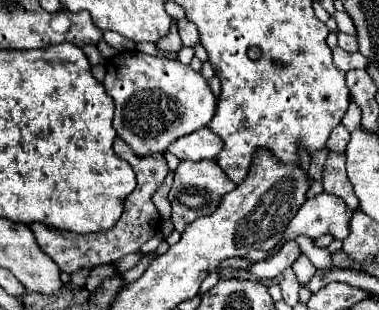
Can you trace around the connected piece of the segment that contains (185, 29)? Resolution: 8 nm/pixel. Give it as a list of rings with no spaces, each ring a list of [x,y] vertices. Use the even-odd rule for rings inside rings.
[[[186,18],[178,20],[178,34],[180,34],[184,46],[196,46],[198,40],[200,40],[200,34],[198,34],[196,26],[190,20],[186,20]]]

